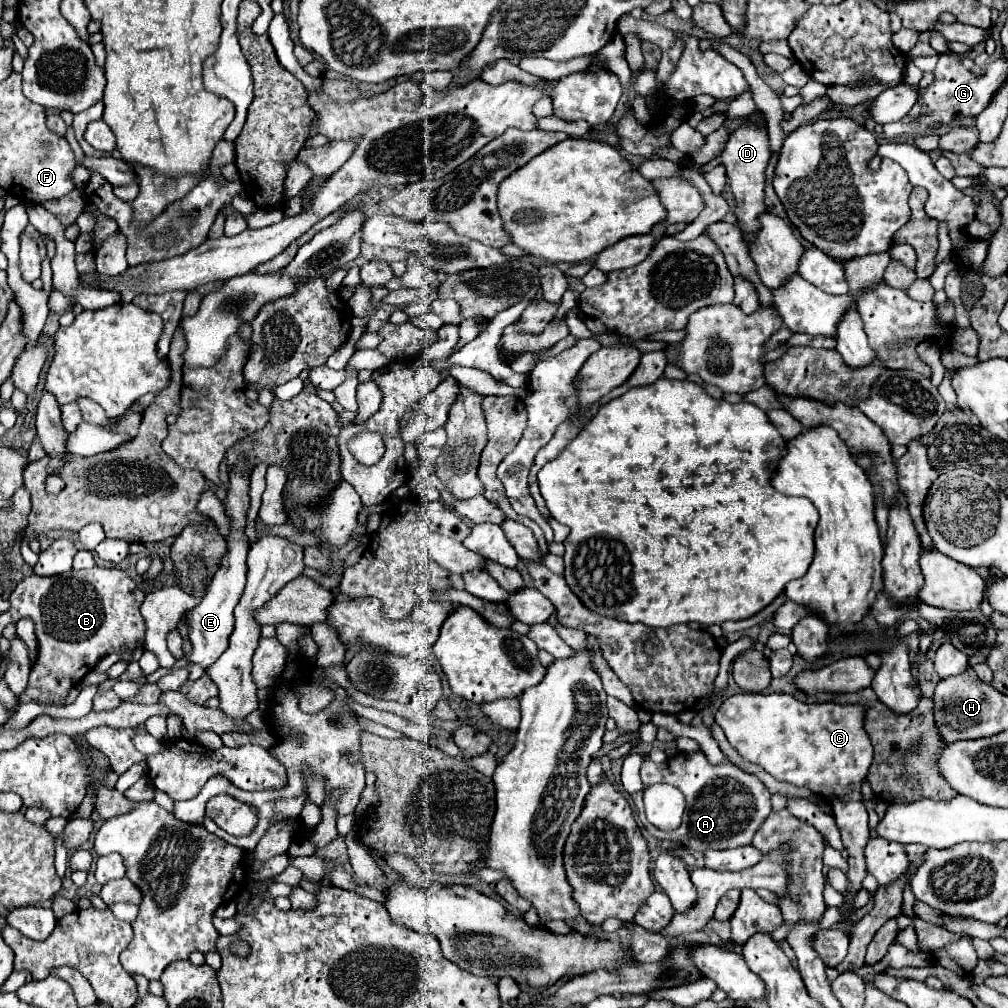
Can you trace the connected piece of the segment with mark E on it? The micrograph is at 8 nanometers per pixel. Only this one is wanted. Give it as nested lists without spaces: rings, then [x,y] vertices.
[[[239,462],[235,470],[231,470],[229,474],[231,490],[227,494],[227,508],[231,514],[231,536],[227,540],[227,554],[223,556],[223,564],[219,572],[213,576],[203,600],[193,610],[187,612],[189,640],[193,644],[193,650],[187,656],[187,660],[193,664],[199,664],[201,668],[209,668],[227,650],[229,636],[235,626],[233,608],[237,606],[239,596],[243,594],[243,588],[245,588],[245,574],[247,574],[245,560],[247,560],[247,550],[249,550],[249,540],[245,536],[245,514],[249,508],[249,474],[245,474],[245,470],[247,470],[247,464]]]

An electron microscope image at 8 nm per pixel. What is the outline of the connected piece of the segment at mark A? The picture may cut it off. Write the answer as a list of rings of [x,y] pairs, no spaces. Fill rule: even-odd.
[[[701,750],[691,752],[691,754],[679,752],[667,758],[667,762],[663,764],[651,762],[645,754],[641,756],[643,756],[643,766],[641,766],[643,786],[673,784],[685,794],[685,800],[687,800],[683,824],[673,832],[663,832],[647,822],[645,812],[643,812],[643,792],[633,794],[639,820],[659,840],[681,842],[689,850],[699,850],[699,852],[747,846],[751,844],[751,836],[755,836],[755,832],[759,830],[759,826],[771,812],[771,796],[765,784],[757,776],[739,770],[731,762],[713,766]]]

